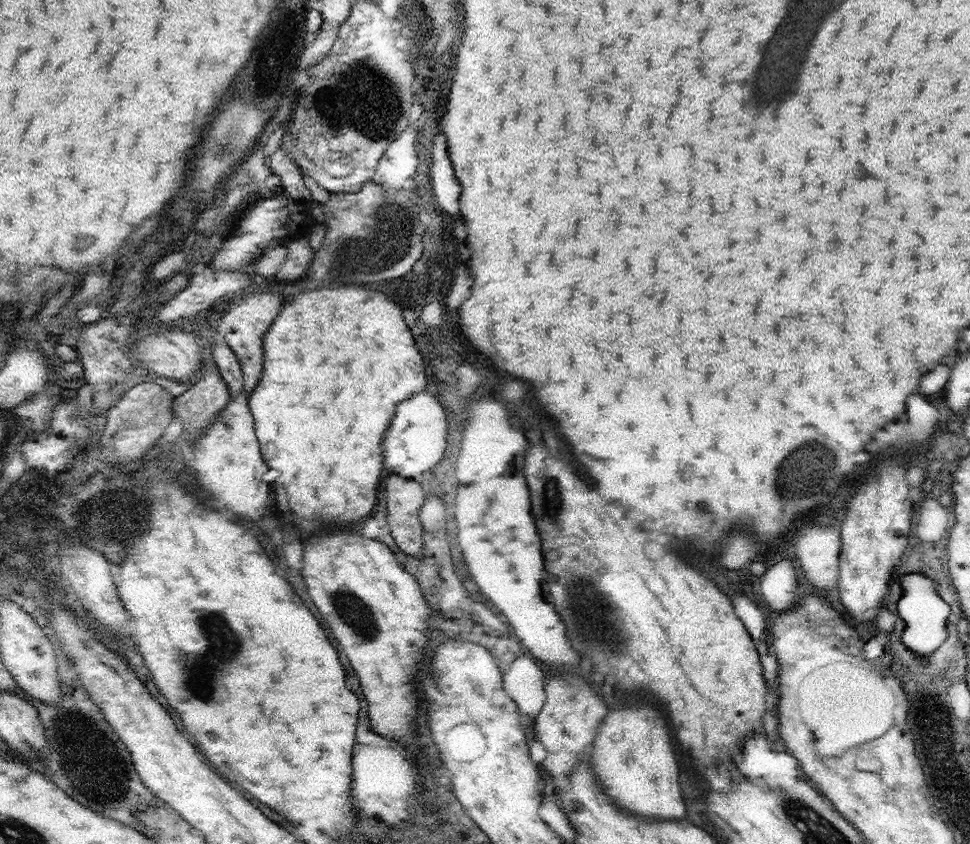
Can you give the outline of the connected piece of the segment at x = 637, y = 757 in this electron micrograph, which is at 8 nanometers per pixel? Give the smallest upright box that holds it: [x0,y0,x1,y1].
[589,702,685,818]

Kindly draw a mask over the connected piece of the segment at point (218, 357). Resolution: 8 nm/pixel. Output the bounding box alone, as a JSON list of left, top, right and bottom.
[211,342,243,400]

